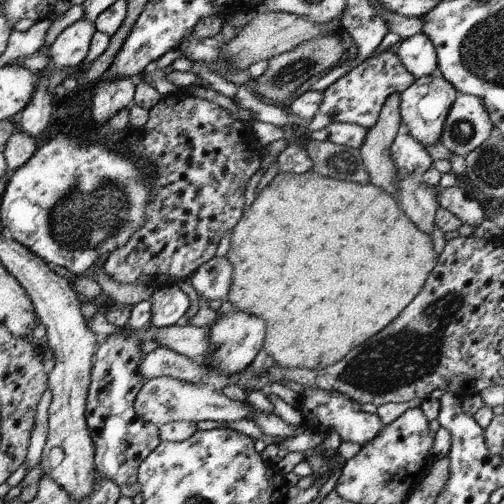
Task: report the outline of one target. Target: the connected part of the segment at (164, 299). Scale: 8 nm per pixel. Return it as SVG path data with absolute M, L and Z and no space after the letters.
M172 284L168 288L154 289L152 327L162 328L176 324L191 306L188 294L178 285Z

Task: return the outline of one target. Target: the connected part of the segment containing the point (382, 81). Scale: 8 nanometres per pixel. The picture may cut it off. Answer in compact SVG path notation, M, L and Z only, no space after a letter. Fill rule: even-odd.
M386 50L374 58L368 58L360 62L358 66L340 76L336 82L330 84L322 92L319 112L330 116L334 122L354 123L364 128L372 129L379 120L384 102L390 94L402 93L415 82L414 76L406 70L400 62L398 54L392 50Z

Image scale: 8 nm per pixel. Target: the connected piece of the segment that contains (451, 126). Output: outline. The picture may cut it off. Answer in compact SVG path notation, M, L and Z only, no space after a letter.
M458 93L446 116L440 143L452 154L465 158L490 138L493 128L484 100Z

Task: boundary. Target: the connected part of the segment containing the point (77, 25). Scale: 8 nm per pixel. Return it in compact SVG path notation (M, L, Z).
M84 18L64 28L64 32L60 32L56 41L49 46L54 66L69 68L78 67L83 63L96 31L95 22Z

